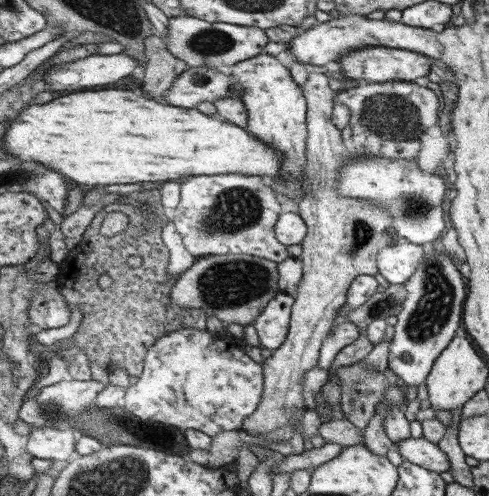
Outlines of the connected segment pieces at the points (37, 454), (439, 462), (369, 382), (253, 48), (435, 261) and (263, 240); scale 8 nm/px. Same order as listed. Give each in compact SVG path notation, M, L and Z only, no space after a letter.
M66 425L57 427L31 427L26 452L32 457L51 461L71 460L74 454L71 430Z
M409 437L397 443L396 449L398 454L402 456L402 459L426 469L437 471L437 473L448 470L449 461L447 461L447 455L436 444L432 444L425 438Z
M359 361L339 367L337 377L341 390L339 408L343 419L351 422L355 428L365 428L387 387L383 372L365 368Z
M181 14L169 19L168 34L164 42L169 53L187 66L211 67L221 71L221 68L229 68L261 53L263 46L267 44L267 36L261 27L224 22L208 23L204 19Z
M423 244L422 250L423 257L415 271L401 284L405 286L407 295L399 306L397 321L393 325L395 331L387 351L388 368L397 376L398 382L415 386L425 380L433 361L453 338L465 298L465 286L451 262L451 256L435 250L431 244Z
M241 174L188 177L180 184L179 203L168 211L169 220L175 226L175 233L181 237L185 250L195 260L198 257L211 255L243 254L269 259L276 263L289 257L286 247L275 238L275 231L273 231L280 214L279 204L270 186L256 175Z

